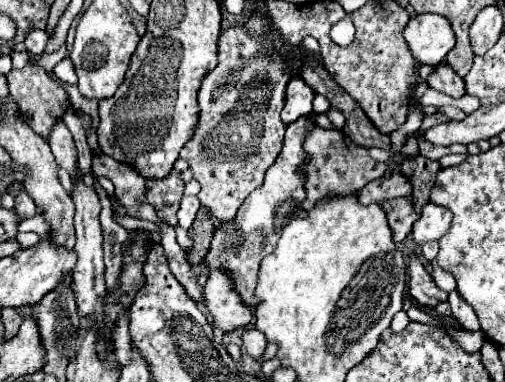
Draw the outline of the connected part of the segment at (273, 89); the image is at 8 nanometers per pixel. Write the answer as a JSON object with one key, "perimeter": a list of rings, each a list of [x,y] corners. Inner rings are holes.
{"perimeter":[[[230,27],[220,35],[218,65],[204,75],[198,91],[198,125],[180,151],[200,183],[200,205],[220,221],[230,221],[252,189],[262,185],[264,173],[276,161],[284,141],[286,125],[280,119],[280,109],[284,105],[284,85],[292,71],[284,73],[268,61],[252,61],[252,53],[256,53],[256,45],[252,45],[252,37],[244,33],[244,27]],[[240,61],[248,61],[248,69],[226,89],[216,89],[216,81]]]}

